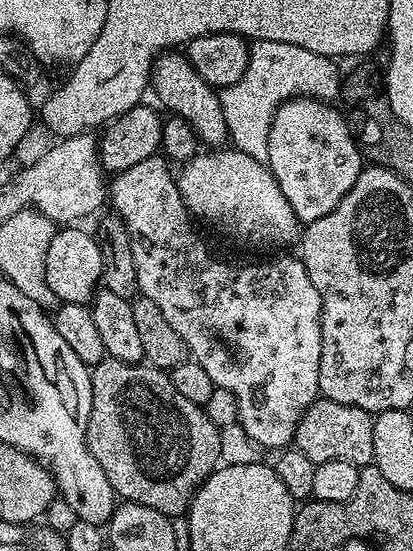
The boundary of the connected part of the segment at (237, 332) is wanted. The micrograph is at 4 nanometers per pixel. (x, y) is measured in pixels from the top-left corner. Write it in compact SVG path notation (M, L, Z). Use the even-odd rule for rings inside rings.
M156 156L125 168L125 172L114 175L109 182L109 202L115 205L114 213L129 232L139 294L161 308L161 316L173 324L177 336L185 340L190 357L209 372L209 380L213 380L215 387L229 388L237 396L238 425L243 426L244 432L257 445L278 452L294 443L301 416L320 397L321 296L298 257L275 258L256 266L234 266L214 258L195 231L193 215L170 168L166 157Z

